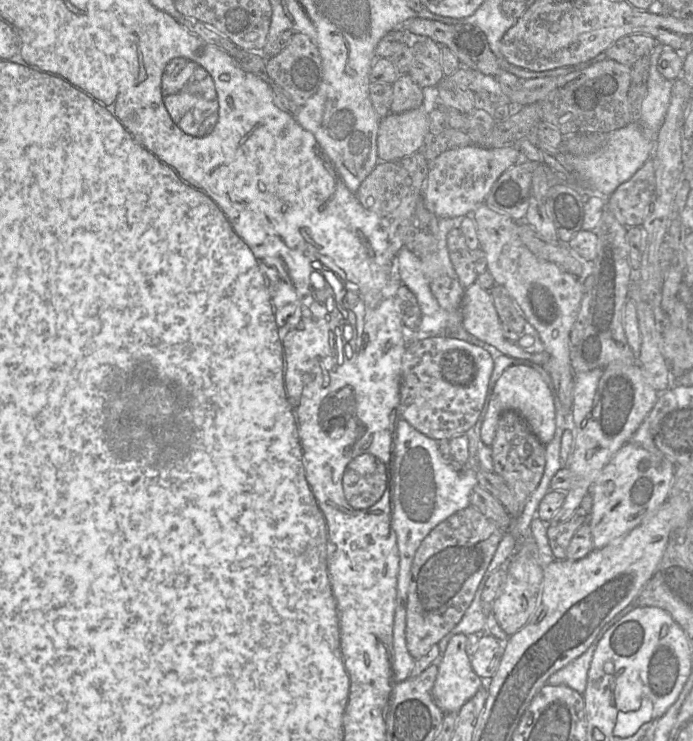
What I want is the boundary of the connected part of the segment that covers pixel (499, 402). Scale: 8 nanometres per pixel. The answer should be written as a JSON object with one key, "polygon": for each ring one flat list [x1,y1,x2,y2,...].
{"polygon":[[523,364,508,367,496,381,481,427,480,436,485,445,492,445,499,417,507,410,519,413,542,444,546,445,552,440,556,429,554,398,540,373,534,368]]}

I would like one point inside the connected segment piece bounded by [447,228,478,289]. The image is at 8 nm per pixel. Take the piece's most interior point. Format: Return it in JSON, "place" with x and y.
{"place":[460,256]}

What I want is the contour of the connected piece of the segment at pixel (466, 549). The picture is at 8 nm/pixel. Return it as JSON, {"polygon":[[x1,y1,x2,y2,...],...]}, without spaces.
{"polygon":[[468,506,439,523,422,540,411,566,406,605,406,645,414,659,427,654,434,644,438,644,460,622,474,599,505,531,476,508]]}

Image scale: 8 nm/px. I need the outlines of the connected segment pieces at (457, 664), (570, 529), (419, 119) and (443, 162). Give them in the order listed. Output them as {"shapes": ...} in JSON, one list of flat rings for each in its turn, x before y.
{"shapes":[[[453,636,437,663,438,673,432,688,435,704,445,713,458,712,486,683,472,669,467,655,467,636]],[[580,506,565,522,548,524,547,537,553,557,557,560,567,560,566,550,575,532,586,522,590,513]],[[423,106,404,112,389,113,380,121,377,135,377,154,380,162,392,162,420,151,429,131,429,114]],[[472,143,441,153,430,162,423,191,426,208,439,218,471,216,479,205,485,203,500,176,521,159,521,150,515,144,489,148]]]}

